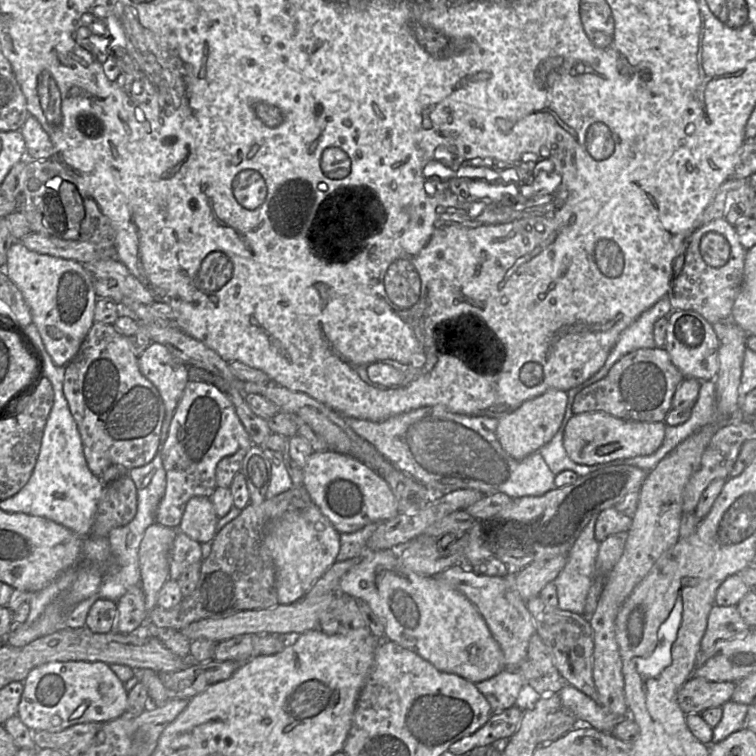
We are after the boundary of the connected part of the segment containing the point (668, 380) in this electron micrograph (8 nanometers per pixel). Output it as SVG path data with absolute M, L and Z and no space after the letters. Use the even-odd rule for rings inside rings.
M664 347L637 349L620 358L604 378L579 391L574 398L572 411L574 414L606 412L633 421L664 421L672 408L673 395L683 379Z

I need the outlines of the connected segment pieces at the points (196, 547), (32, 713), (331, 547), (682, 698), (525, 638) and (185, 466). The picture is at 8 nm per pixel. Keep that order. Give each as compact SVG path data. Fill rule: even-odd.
M178 531L170 551L169 579L178 580L188 566L197 562L202 562L201 544Z
M49 662L33 668L23 684L17 716L32 732L60 732L80 723L105 723L128 715L128 693L104 662Z
M315 505L285 513L263 529L263 542L275 567L275 586L279 605L303 598L331 567L340 550L340 533Z
M691 677L680 688L677 700L685 714L701 714L713 707L722 707L732 699L736 683L713 682L700 677Z
M455 564L434 577L464 594L474 604L503 652L506 669L517 669L527 656L529 641L532 635L536 633L536 629L533 618L526 606L526 602L511 585L509 575L506 577L486 576L475 573L472 568L464 564Z
M190 380L173 414L162 451L162 463L166 472L166 489L156 511L155 523L178 529L187 502L198 496L210 498L217 488L217 464L223 458L231 456L239 450L247 452L252 445L250 436L239 419L229 396L212 383Z

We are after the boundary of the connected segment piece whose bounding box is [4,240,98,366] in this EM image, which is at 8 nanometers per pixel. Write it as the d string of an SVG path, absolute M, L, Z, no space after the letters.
M15 241L7 252L4 271L20 290L44 347L57 366L66 366L77 354L94 322L98 299L85 266L74 260L39 254Z

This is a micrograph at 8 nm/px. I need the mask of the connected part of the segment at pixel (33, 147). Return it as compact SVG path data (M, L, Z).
M28 115L20 129L26 144L26 159L43 160L53 157L54 147L39 121Z

